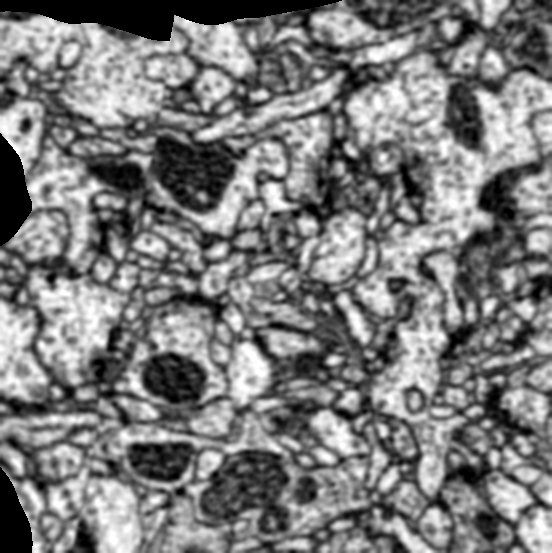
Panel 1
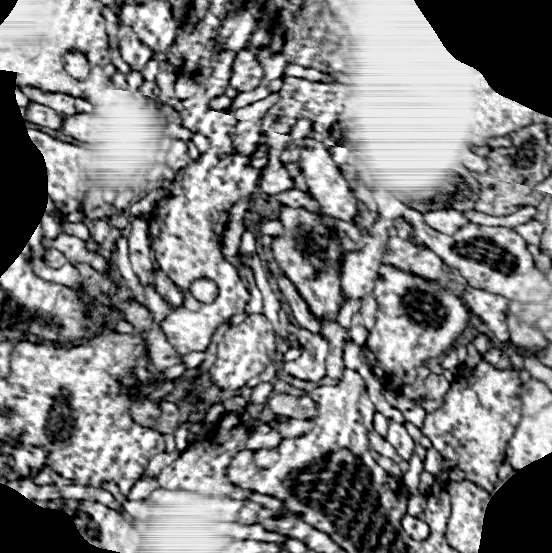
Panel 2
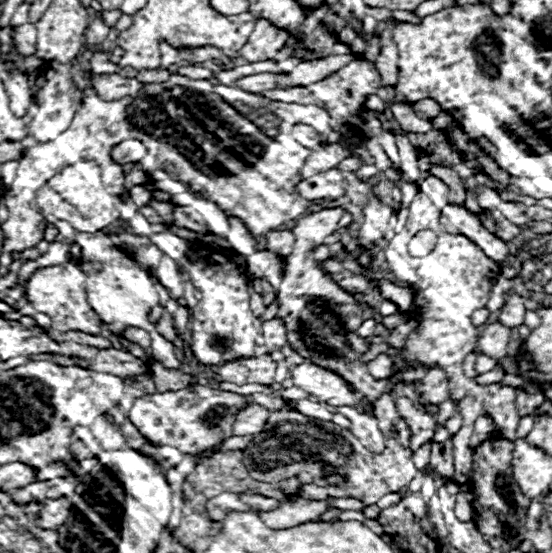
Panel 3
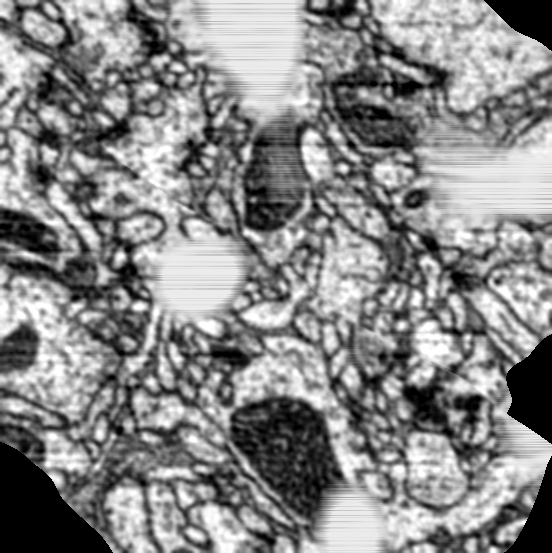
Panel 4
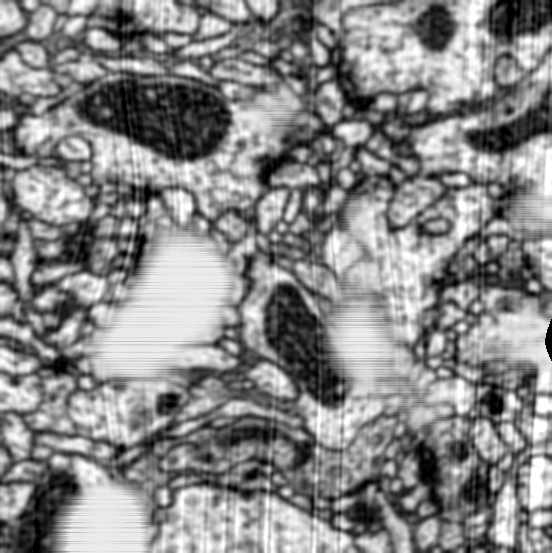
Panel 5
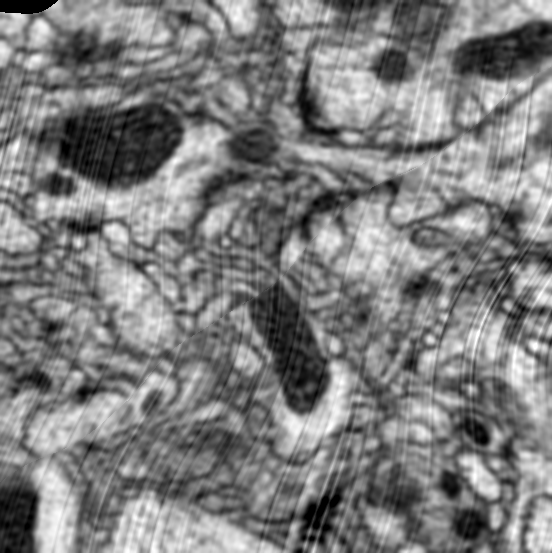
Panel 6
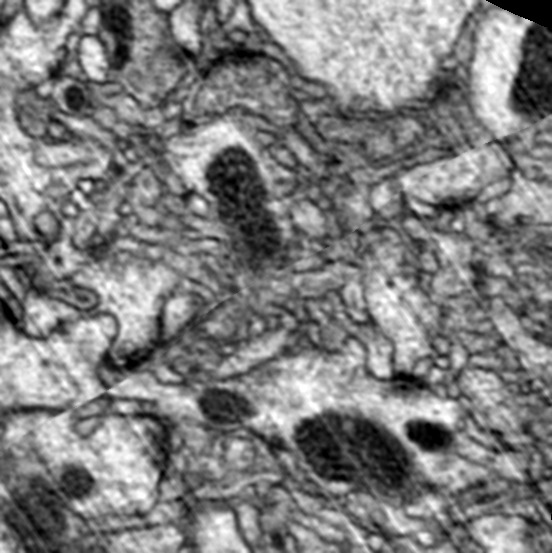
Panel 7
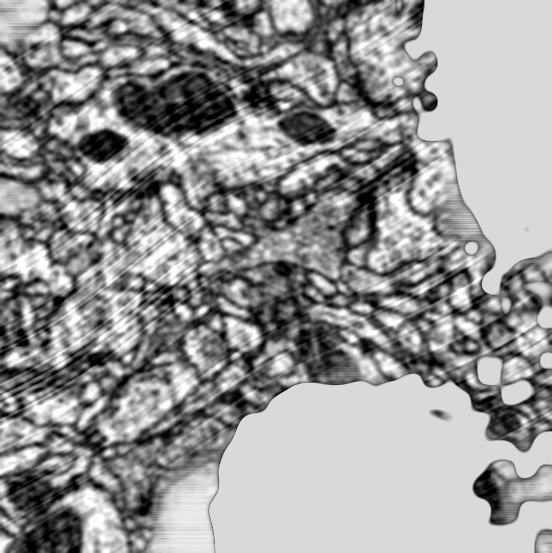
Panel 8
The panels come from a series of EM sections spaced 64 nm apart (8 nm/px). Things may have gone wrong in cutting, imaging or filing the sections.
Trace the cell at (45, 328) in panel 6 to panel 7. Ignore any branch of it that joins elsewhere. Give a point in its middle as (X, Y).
(537, 357)

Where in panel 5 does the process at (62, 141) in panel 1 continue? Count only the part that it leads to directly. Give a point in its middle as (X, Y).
(35, 57)

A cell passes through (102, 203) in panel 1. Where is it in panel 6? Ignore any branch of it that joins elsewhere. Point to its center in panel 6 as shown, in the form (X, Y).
(17, 183)

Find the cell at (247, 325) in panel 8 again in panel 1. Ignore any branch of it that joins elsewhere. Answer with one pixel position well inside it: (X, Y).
(335, 430)

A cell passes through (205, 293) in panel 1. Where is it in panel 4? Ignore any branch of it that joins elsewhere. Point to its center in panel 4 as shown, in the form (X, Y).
(288, 429)

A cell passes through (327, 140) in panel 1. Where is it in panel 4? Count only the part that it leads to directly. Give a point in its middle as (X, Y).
(167, 410)

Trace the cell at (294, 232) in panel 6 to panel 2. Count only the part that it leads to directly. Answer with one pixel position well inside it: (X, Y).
(204, 290)

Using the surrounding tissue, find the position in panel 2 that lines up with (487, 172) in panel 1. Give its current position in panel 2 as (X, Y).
(68, 349)

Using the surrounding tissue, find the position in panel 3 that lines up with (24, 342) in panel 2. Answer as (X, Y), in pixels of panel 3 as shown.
(551, 116)

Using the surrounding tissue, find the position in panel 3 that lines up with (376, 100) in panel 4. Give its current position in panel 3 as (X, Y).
(315, 461)

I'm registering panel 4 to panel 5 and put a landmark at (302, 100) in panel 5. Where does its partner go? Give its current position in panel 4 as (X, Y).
(158, 378)

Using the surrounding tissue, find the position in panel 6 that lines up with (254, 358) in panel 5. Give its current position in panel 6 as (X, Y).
(242, 345)

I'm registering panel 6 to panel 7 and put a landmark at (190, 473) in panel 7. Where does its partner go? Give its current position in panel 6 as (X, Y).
(279, 77)

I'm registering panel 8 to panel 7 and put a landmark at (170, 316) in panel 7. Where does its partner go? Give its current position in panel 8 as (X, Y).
(362, 225)

